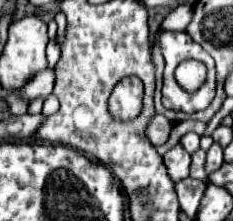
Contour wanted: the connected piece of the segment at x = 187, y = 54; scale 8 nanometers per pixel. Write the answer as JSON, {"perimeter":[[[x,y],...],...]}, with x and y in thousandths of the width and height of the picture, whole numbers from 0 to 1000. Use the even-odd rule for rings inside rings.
{"perimeter":[[[691,145],[691,172],[674,172],[691,208],[691,244],[708,262],[708,335],[717,362],[742,335],[742,290],[768,290],[811,262],[845,262],[888,299],[888,362],[871,380],[871,480],[880,489],[906,462],[906,434],[923,434],[923,281],[914,262],[845,199],[828,172],[811,172],[803,145]]]}

